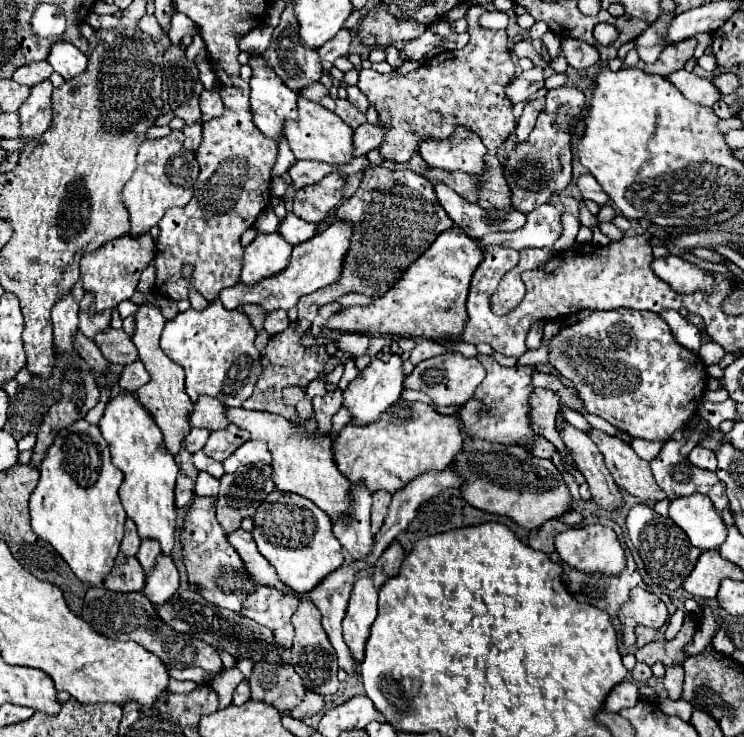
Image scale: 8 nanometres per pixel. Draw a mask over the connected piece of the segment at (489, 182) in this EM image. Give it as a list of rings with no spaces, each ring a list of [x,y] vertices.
[[[488,153],[484,157],[484,163],[488,163],[488,171],[484,171],[484,175],[480,175],[482,191],[480,191],[478,205],[484,209],[490,209],[490,207],[512,209],[510,207],[510,189],[504,179],[502,163],[498,161],[498,157],[494,153]]]

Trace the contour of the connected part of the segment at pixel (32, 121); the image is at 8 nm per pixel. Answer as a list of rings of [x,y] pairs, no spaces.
[[[42,81],[32,87],[30,97],[20,107],[20,139],[40,137],[52,123],[52,83]]]

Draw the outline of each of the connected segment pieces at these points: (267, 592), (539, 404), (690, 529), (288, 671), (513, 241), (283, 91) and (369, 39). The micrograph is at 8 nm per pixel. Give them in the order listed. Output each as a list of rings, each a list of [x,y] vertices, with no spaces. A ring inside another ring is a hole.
[[[260,585],[244,601],[244,609],[240,609],[240,615],[272,629],[276,649],[284,651],[292,647],[294,631],[290,617],[296,611],[296,607],[298,607],[298,599]]]
[[[534,389],[530,399],[528,399],[528,405],[532,407],[532,429],[548,439],[561,454],[564,465],[568,472],[570,472],[578,484],[584,483],[586,480],[580,471],[567,462],[567,454],[564,443],[560,441],[560,435],[554,427],[554,419],[560,411],[560,405],[558,405],[558,397],[556,393],[548,391],[548,389]]]
[[[706,495],[678,497],[670,501],[668,517],[702,551],[718,549],[726,539],[726,525]]]
[[[261,661],[254,666],[248,681],[253,699],[268,701],[278,711],[294,709],[302,703],[306,691],[290,663],[276,667],[276,663]]]
[[[546,203],[536,207],[532,213],[528,213],[528,221],[522,229],[512,233],[490,233],[478,239],[480,247],[488,245],[500,245],[508,249],[526,249],[526,247],[554,247],[556,239],[562,235],[562,213]]]
[[[250,51],[250,61],[248,65],[252,67],[252,79],[250,79],[250,107],[252,107],[252,117],[256,127],[268,135],[270,139],[278,139],[284,137],[282,129],[284,129],[284,121],[286,119],[296,119],[296,93],[292,89],[288,89],[282,79],[272,71],[272,67],[268,67],[268,63],[264,63],[264,59]]]
[[[382,3],[374,5],[364,17],[358,27],[358,37],[362,45],[368,47],[390,47],[398,41],[410,41],[422,35],[426,25],[414,21],[414,19],[404,19],[398,21],[398,17],[392,17],[388,9],[382,9]]]

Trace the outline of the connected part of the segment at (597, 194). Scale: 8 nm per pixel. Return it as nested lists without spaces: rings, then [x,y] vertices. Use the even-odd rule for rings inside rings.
[[[580,175],[578,179],[574,179],[574,185],[578,187],[580,191],[580,197],[582,199],[588,199],[588,201],[594,201],[598,205],[604,205],[608,201],[608,195],[602,191],[602,187],[592,179],[592,175]]]

